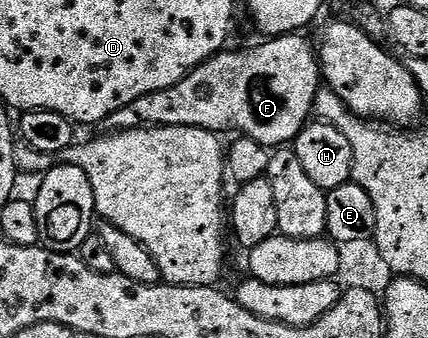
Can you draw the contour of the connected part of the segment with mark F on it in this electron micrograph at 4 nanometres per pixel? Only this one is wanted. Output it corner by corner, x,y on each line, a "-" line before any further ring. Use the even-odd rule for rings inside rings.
300,32
282,33
280,37
269,37
262,45
254,49
241,49
238,53
222,51
209,57
191,70
179,83
167,87
163,91
151,91
147,95
139,95
135,103
128,107
119,107
103,125
109,133
120,133
140,123
145,127
170,125
171,127
199,127
200,129
234,129
234,134
250,137
266,147
288,146
307,122
314,116
313,109
317,105
317,95
323,88
321,63
314,42
301,37

